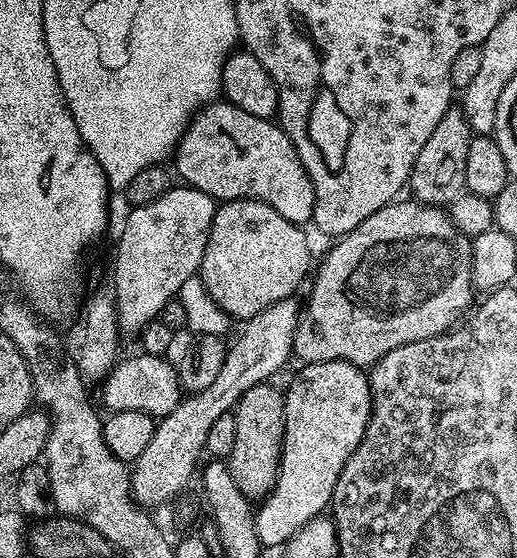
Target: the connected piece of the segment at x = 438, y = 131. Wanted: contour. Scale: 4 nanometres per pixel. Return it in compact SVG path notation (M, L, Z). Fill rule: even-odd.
M452 108L441 116L437 128L433 128L433 136L425 140L425 148L417 156L411 169L409 190L412 190L414 201L425 206L446 207L459 194L464 193L467 181L465 180L465 159L469 156L469 144L472 140L471 129L462 109Z

